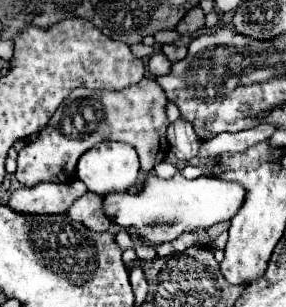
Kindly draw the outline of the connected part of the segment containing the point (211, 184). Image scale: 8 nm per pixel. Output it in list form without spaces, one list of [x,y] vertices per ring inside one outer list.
[[[179,172],[163,180],[155,174],[149,174],[143,182],[143,190],[137,194],[117,192],[103,196],[103,214],[119,224],[121,228],[131,228],[147,246],[157,246],[163,242],[173,242],[183,232],[195,228],[207,230],[219,222],[231,220],[233,214],[245,202],[245,188],[237,182],[227,182],[215,176],[201,176],[197,180],[187,180]]]

